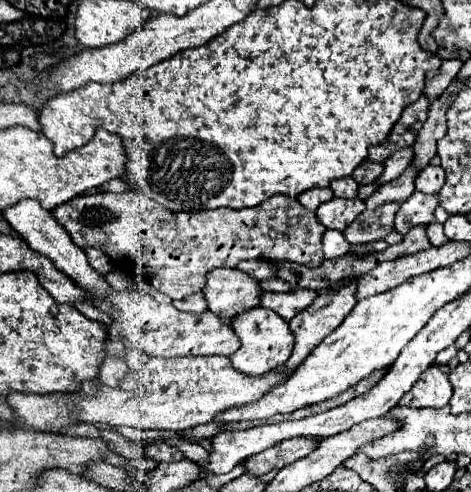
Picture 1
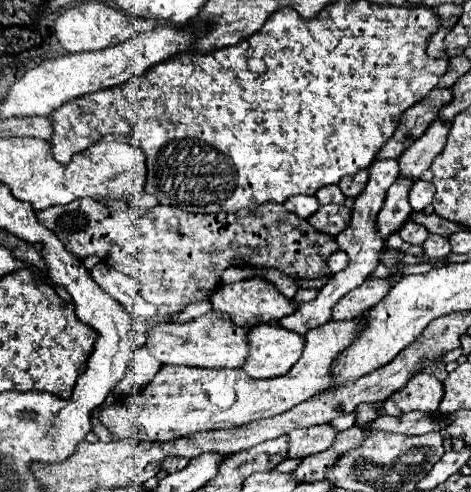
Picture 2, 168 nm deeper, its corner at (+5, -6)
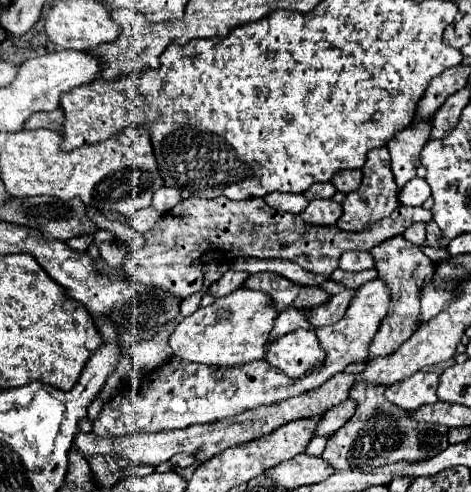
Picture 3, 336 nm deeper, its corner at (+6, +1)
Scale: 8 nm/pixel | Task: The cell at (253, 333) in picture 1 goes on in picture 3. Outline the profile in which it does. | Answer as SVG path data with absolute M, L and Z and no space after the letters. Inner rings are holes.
M297 329L293 333L285 333L285 337L277 337L277 339L269 341L265 345L265 361L289 377L301 377L307 369L321 365L323 359L325 359L325 353L319 347L315 331Z

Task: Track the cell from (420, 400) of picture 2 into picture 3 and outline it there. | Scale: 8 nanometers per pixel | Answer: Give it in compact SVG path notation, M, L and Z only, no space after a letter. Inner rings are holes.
M417 371L409 379L387 387L385 397L405 411L415 411L419 405L437 401L437 381L437 373Z

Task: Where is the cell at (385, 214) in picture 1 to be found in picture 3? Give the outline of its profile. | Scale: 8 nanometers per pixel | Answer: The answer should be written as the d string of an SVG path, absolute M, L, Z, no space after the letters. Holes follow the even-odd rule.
M415 123L407 129L399 131L387 145L391 153L391 171L395 175L395 183L401 187L415 177L415 169L419 167L419 155L429 139L431 123Z

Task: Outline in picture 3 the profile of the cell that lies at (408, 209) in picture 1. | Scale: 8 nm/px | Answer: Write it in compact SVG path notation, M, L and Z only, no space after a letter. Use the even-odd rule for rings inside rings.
M413 223L405 233L403 237L407 241L411 241L413 245L423 245L425 243L425 223Z

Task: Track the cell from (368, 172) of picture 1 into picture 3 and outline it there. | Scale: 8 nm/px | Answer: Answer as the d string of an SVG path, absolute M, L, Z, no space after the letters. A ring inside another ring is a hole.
M345 169L345 171L337 171L331 179L331 183L337 187L337 191L341 193L351 193L355 189L359 189L363 179L361 169Z

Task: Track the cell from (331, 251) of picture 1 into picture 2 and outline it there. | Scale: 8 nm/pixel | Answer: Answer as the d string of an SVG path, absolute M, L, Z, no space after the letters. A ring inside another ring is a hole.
M342 250L334 252L334 256L330 256L330 260L328 260L328 268L330 268L332 274L344 270L346 266L348 266L348 256L346 256L346 252L342 252Z

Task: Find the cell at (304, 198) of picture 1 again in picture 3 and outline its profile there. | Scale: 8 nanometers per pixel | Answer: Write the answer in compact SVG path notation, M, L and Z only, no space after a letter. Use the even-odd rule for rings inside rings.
M269 193L265 197L267 205L273 205L275 209L289 211L289 213L301 213L305 205L309 205L307 197L301 193Z

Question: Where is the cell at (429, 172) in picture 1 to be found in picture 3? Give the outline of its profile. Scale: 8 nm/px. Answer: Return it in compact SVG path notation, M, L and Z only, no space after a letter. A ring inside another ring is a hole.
M415 177L411 179L399 193L399 201L403 205L411 205L411 207L417 207L417 205L423 205L423 201L431 195L431 189L429 189L429 183L421 177Z

